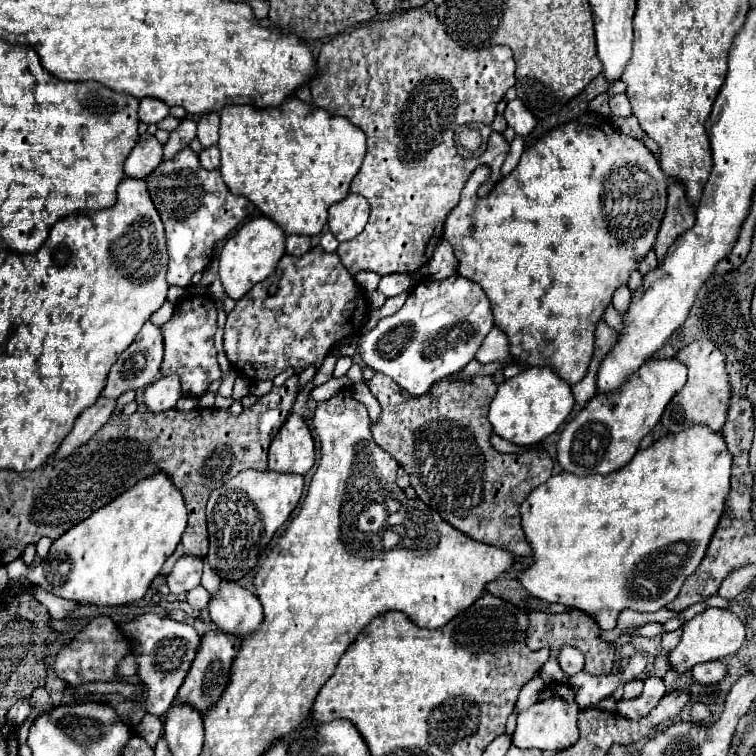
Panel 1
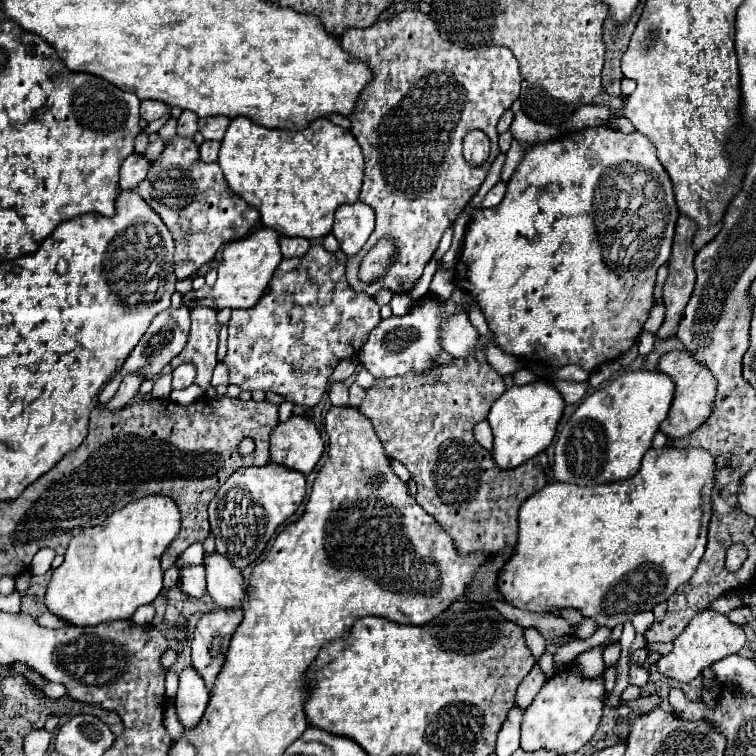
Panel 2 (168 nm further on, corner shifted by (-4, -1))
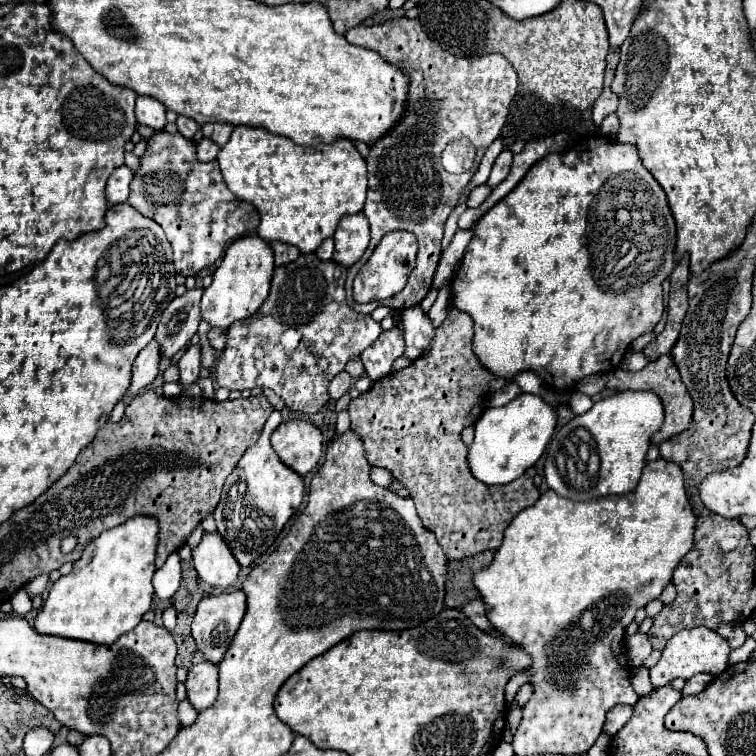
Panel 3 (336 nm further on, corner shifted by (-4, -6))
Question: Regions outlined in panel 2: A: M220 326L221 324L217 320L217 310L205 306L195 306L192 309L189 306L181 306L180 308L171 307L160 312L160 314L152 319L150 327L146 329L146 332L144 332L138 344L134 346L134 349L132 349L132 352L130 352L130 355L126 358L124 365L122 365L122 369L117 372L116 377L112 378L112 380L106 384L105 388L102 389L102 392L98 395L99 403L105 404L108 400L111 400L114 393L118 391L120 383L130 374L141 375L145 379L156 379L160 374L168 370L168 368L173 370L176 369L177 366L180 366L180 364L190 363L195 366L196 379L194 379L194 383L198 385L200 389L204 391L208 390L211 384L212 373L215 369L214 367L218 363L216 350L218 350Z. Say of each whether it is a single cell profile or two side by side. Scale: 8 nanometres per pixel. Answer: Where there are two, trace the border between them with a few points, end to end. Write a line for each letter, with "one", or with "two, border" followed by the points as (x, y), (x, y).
A: two, border (190, 308), (190, 325), (186, 341), (169, 362), (169, 367)

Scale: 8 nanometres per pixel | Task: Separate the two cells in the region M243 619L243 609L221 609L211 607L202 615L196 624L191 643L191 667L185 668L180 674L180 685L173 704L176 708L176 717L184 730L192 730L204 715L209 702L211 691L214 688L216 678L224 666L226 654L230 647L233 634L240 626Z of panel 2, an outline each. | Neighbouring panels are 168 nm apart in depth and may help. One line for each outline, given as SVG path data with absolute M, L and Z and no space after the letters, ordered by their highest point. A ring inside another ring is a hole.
M211 607L209 611L202 615L196 624L194 636L189 640L191 643L191 668L204 679L206 689L212 691L222 666L226 661L226 654L230 647L233 634L240 626L243 619L243 609L221 609Z
M191 667L182 670L179 678L178 693L173 701L176 717L185 731L192 730L206 711L211 691L206 689L204 679Z

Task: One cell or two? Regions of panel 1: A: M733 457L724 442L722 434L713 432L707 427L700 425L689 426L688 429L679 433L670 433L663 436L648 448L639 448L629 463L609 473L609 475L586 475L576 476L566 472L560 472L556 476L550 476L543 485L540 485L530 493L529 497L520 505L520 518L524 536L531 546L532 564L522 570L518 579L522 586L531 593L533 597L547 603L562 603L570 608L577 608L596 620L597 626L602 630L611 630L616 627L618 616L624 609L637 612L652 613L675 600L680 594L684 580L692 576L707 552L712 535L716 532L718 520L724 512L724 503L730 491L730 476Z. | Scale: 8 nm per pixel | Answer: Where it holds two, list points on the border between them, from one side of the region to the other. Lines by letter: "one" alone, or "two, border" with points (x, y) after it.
A: one

